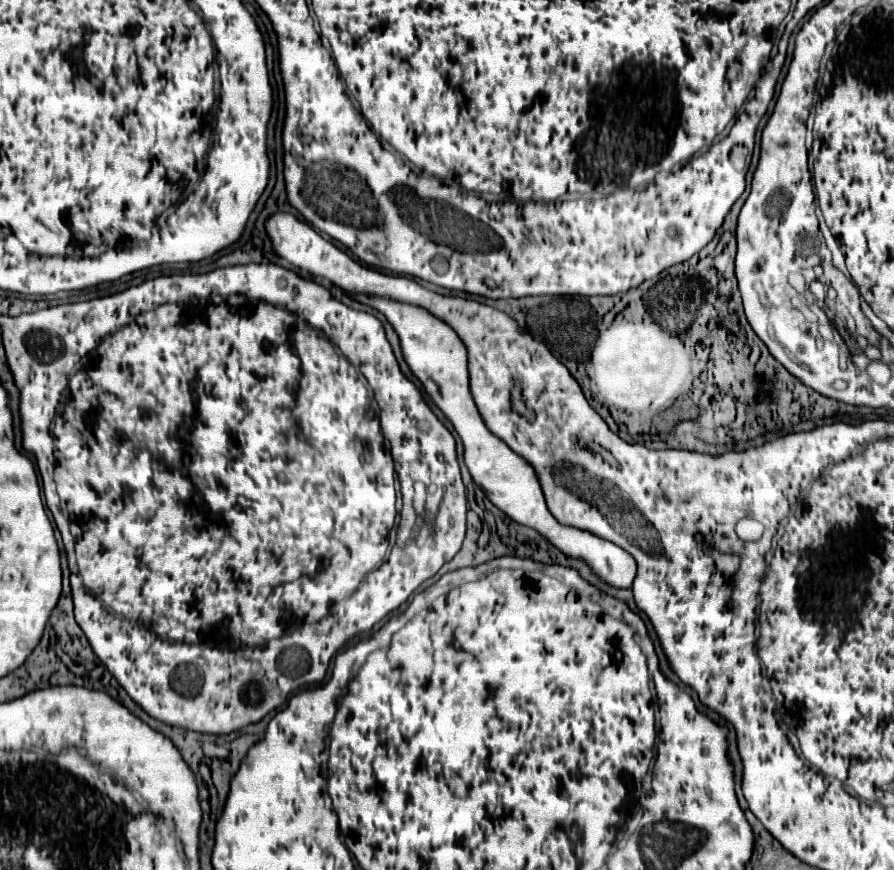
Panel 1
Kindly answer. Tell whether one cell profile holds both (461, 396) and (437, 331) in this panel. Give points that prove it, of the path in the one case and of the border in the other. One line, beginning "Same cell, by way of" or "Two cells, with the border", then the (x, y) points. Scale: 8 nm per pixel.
Same cell, by way of (446, 372), (440, 357)

